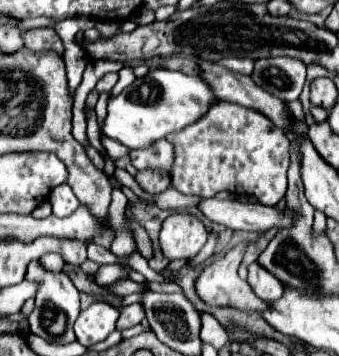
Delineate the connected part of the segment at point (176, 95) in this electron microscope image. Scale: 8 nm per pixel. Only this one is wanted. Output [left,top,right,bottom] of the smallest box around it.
[102,70,214,150]

